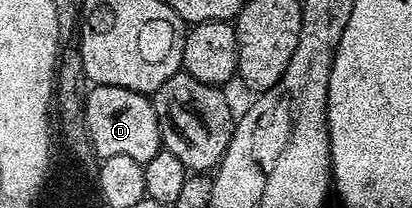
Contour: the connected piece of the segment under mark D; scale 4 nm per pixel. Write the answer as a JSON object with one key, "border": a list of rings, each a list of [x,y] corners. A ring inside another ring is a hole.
{"border":[[[93,85],[87,94],[87,126],[95,157],[124,154],[136,158],[143,166],[163,151],[162,127],[154,109],[154,101],[145,92],[124,90],[120,86]]]}

